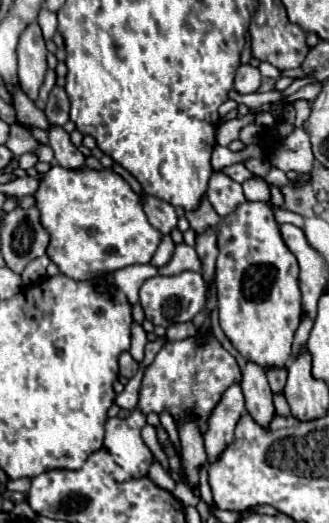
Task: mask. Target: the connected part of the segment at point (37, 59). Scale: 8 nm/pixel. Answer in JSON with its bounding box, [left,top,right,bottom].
[18,21,46,101]

